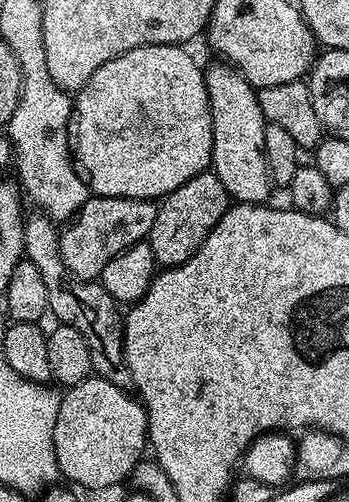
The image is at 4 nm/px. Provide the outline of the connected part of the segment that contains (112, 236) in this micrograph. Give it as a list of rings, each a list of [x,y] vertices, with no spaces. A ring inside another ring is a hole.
[[[91,195],[84,203],[84,207],[78,210],[73,220],[61,230],[60,253],[64,263],[81,281],[93,281],[101,278],[104,267],[108,267],[108,263],[112,259],[116,259],[116,255],[120,255],[137,241],[146,241],[149,238],[152,223],[156,223],[157,210],[158,205],[153,200],[145,201],[135,197],[100,197]]]

